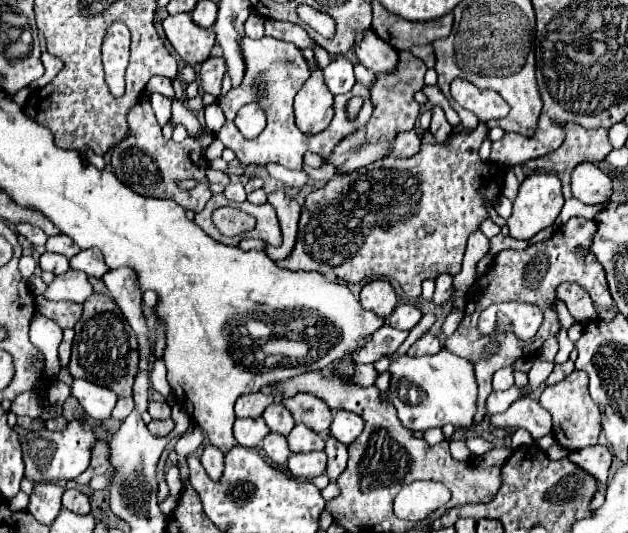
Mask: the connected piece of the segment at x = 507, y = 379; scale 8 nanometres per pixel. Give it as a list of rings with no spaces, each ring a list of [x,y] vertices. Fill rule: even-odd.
[[[502,368],[502,370],[498,370],[498,372],[494,374],[494,378],[492,378],[494,390],[508,390],[512,384],[514,384],[512,368]]]

